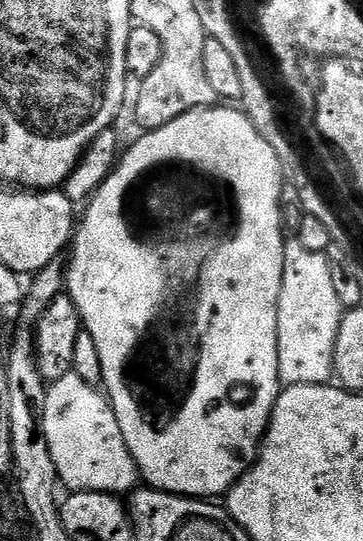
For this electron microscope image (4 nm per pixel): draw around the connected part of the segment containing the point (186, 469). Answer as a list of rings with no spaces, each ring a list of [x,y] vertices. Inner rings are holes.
[[[236,106],[196,108],[193,112],[187,112],[174,118],[174,122],[170,122],[166,126],[145,131],[143,135],[144,137],[125,156],[123,153],[119,157],[112,173],[106,177],[103,184],[87,201],[88,209],[84,212],[84,221],[81,224],[79,221],[74,232],[74,239],[70,244],[72,260],[67,261],[66,292],[71,296],[74,306],[78,306],[83,331],[88,332],[94,338],[94,343],[98,348],[98,357],[102,364],[102,388],[118,418],[118,427],[122,430],[122,438],[132,452],[139,475],[143,479],[145,476],[148,479],[145,481],[151,487],[158,488],[161,492],[173,492],[175,496],[220,498],[231,492],[240,477],[248,471],[251,465],[256,463],[256,457],[260,455],[268,425],[272,422],[272,411],[282,391],[278,374],[278,298],[282,294],[284,245],[286,243],[280,222],[280,197],[284,194],[286,179],[274,147],[258,134],[258,130],[251,124],[250,118]],[[155,200],[161,204],[161,208],[153,210],[153,218],[165,220],[168,223],[168,232],[172,235],[173,242],[184,244],[185,250],[193,256],[193,266],[201,267],[200,272],[196,268],[164,268],[163,258],[148,245],[148,204],[154,203]],[[224,212],[228,212],[228,216],[232,220],[240,219],[236,224],[236,233],[225,244],[218,245],[213,250],[212,257],[204,264],[204,252],[200,247],[205,244],[206,247],[212,248],[219,242],[220,235],[224,232]],[[199,276],[200,300],[193,302],[192,312],[160,312],[163,310],[168,296],[172,300],[186,299],[188,284],[194,283]]]

